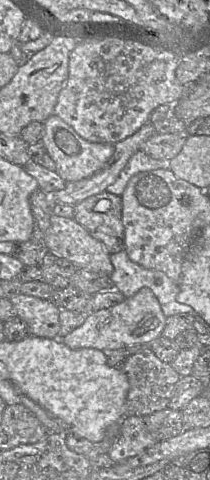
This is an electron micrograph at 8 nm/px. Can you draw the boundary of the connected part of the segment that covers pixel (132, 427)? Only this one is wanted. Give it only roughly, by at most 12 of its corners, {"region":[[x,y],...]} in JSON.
{"region":[[123,417],[108,454],[121,463],[154,446],[143,417]]}

